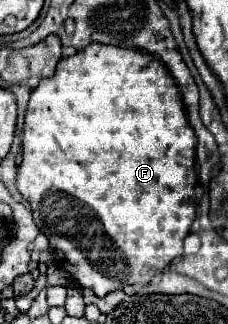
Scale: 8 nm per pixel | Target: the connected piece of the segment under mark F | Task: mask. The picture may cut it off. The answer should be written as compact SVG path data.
M90 44L88 48L80 50L70 58L62 58L58 62L56 74L52 78L40 80L38 88L34 88L26 120L24 120L24 134L22 134L22 164L18 168L18 190L22 198L30 204L36 226L48 238L52 250L58 256L58 262L70 276L82 286L90 288L96 296L106 296L108 292L122 290L126 284L150 284L152 278L162 272L168 264L176 258L184 256L182 240L190 232L190 226L196 218L194 206L194 188L198 184L198 176L194 170L196 164L196 134L186 120L184 104L180 100L180 90L176 88L176 80L156 56L136 50L136 48L120 48L120 46L106 46L106 44Z

